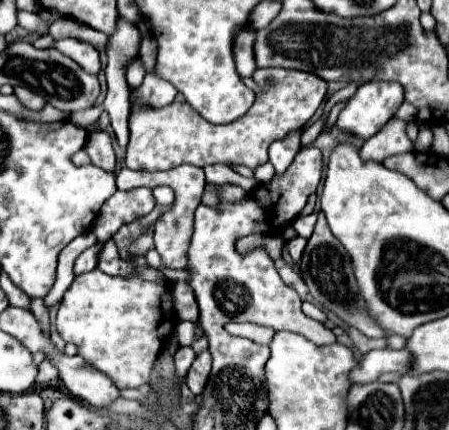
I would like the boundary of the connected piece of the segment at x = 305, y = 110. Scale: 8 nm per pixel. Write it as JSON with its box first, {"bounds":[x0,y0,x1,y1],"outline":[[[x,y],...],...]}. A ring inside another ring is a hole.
{"bounds":[126,67,328,171],"outline":[[[270,67],[270,69],[256,69],[252,79],[258,85],[266,85],[268,79],[274,81],[274,85],[270,85],[266,91],[256,95],[254,105],[248,109],[246,115],[242,115],[240,119],[226,123],[226,125],[212,125],[208,123],[200,113],[196,113],[188,103],[172,103],[170,107],[162,107],[158,111],[154,111],[152,107],[132,107],[132,115],[130,115],[130,143],[128,143],[128,153],[126,153],[126,167],[134,169],[134,171],[166,171],[184,163],[196,165],[196,167],[206,167],[206,165],[214,165],[214,163],[236,163],[236,165],[246,165],[250,169],[262,165],[268,161],[268,147],[272,141],[276,139],[284,139],[290,131],[304,127],[310,117],[316,113],[316,109],[320,107],[320,103],[326,97],[326,89],[328,83],[324,79],[320,79],[314,73],[306,73],[306,71],[296,71],[296,69],[282,69],[282,67]]]}

